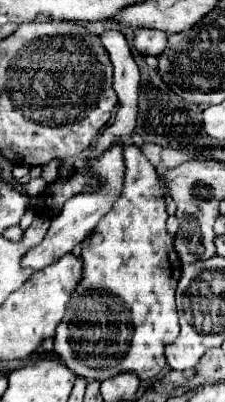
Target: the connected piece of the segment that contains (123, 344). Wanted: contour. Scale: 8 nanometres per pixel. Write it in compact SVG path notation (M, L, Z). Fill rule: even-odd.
M117 31L101 35L105 49L109 51L111 63L115 67L113 89L119 97L119 109L115 123L109 125L95 147L85 159L97 159L107 151L115 139L123 139L125 157L125 181L119 199L113 203L111 211L97 223L97 227L83 241L83 279L75 287L65 317L59 323L53 337L53 351L63 359L63 363L83 379L105 381L119 373L133 373L139 379L153 379L165 367L163 349L179 333L179 321L175 311L175 287L179 281L181 263L173 247L173 235L167 231L167 211L165 211L165 189L155 167L143 155L143 151L133 143L131 133L137 119L137 87L139 69L133 61L131 49L125 37ZM91 347L111 347L117 353L117 361L91 361Z

